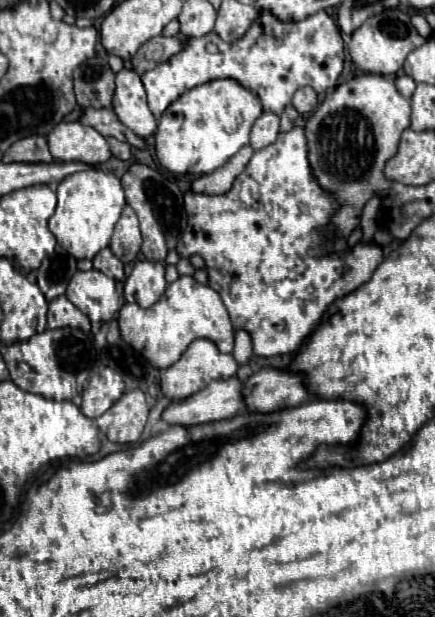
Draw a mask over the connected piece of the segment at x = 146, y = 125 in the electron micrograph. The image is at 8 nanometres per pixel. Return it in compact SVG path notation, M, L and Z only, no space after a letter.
M123 68L117 74L115 84L117 88L113 96L113 110L119 116L119 120L141 138L151 136L157 128L157 120L147 106L145 88L139 74Z

